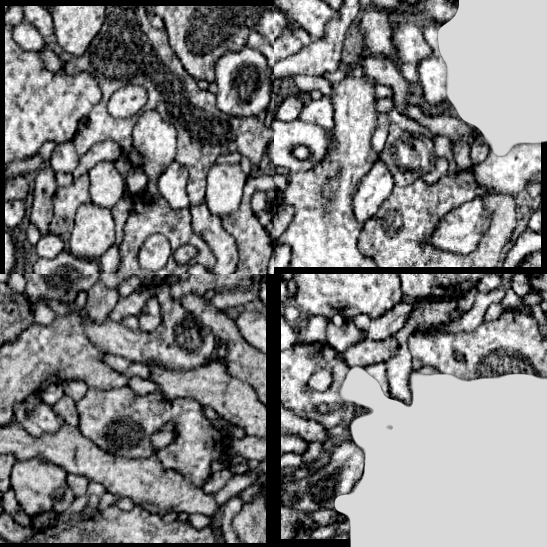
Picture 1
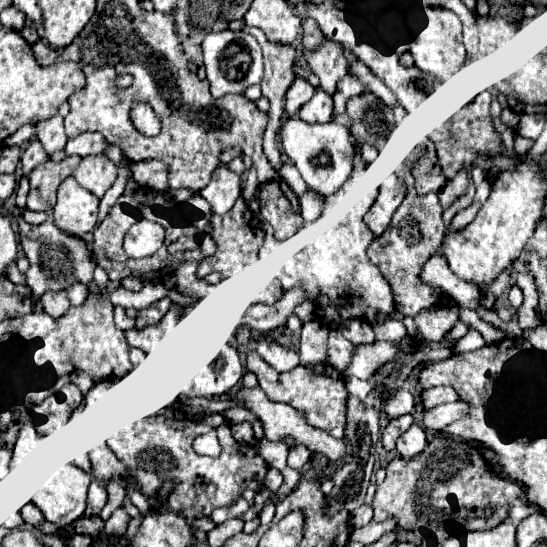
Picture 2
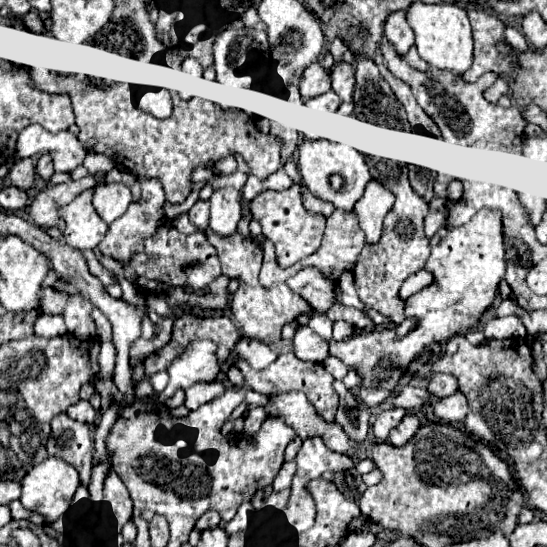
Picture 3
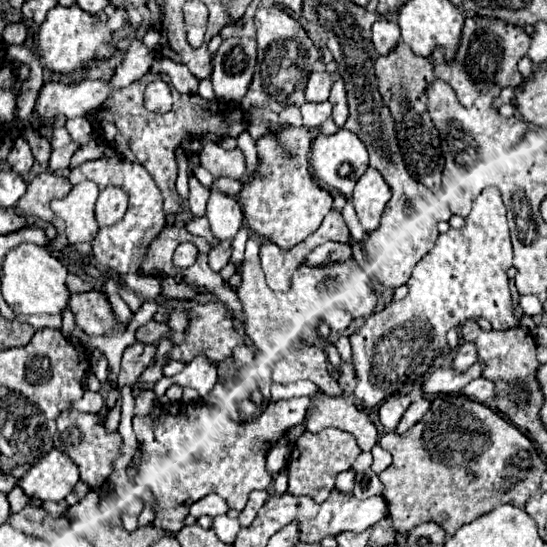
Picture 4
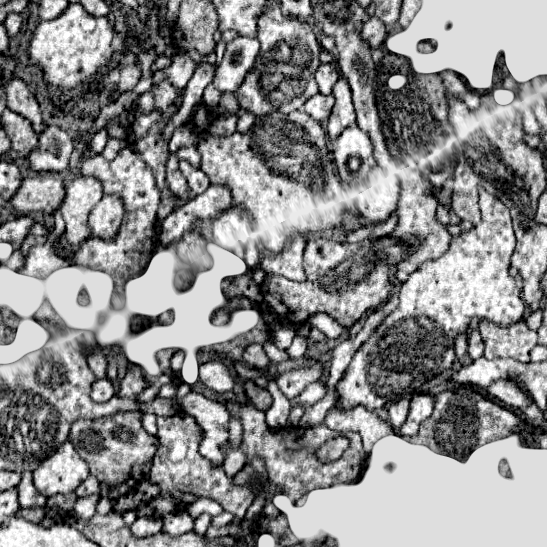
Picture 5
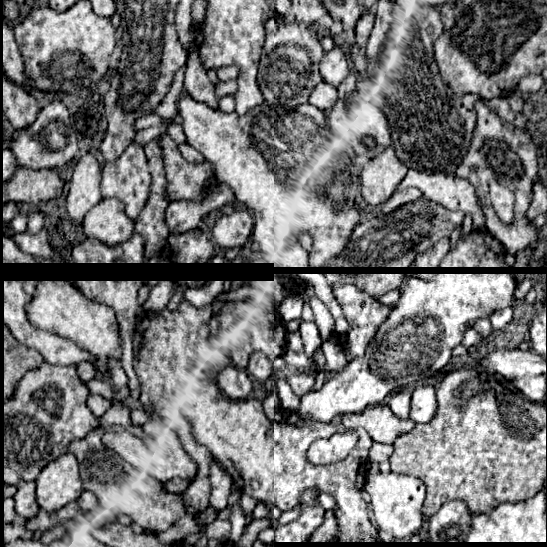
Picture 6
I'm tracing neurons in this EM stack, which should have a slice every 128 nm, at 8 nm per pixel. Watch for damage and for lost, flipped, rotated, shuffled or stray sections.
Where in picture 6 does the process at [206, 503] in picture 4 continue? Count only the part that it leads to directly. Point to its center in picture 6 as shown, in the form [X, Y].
[220, 480]

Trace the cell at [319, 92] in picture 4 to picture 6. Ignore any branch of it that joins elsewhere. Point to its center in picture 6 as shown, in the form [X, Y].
[334, 68]

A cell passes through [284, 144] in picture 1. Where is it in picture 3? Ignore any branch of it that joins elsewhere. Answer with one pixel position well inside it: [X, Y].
[317, 161]

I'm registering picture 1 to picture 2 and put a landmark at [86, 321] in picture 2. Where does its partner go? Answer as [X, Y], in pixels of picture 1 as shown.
[89, 329]

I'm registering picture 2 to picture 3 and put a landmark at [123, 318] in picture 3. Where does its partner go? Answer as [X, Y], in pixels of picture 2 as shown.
[112, 299]

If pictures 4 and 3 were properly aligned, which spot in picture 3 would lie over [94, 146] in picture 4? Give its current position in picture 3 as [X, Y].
[96, 151]

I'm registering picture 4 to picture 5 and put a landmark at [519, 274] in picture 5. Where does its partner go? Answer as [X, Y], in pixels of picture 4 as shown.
[519, 273]

